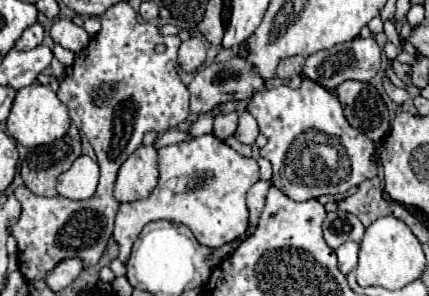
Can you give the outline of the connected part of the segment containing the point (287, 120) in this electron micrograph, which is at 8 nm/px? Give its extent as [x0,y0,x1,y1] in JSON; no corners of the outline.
[247,79,377,201]

